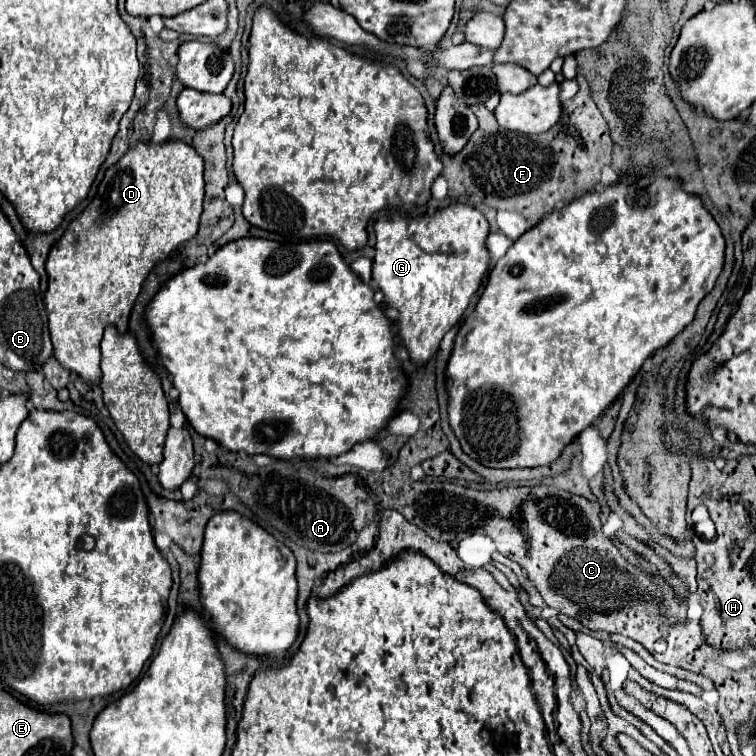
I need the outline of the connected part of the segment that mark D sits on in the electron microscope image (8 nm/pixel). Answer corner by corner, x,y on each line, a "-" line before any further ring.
140,140
118,160
118,164
106,170
94,200
76,220
70,222
62,240
50,250
46,260
48,290
44,304
48,310
54,356
64,368
74,370
90,382
100,380
100,340
104,328
114,324
118,332
126,332
128,316
150,270
166,260
180,244
196,236
204,186
202,156
190,144
180,140
166,140
160,144

